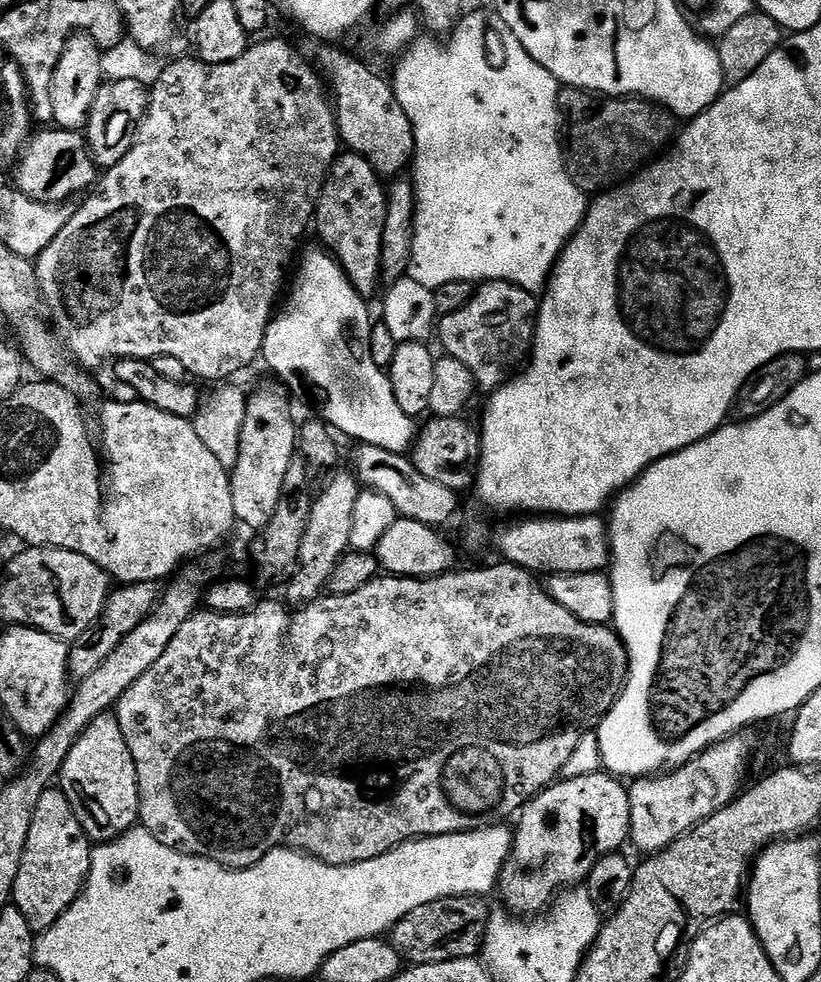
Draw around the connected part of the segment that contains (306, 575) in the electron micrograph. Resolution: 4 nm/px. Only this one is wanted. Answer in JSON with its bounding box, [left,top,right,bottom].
[286,471,361,606]

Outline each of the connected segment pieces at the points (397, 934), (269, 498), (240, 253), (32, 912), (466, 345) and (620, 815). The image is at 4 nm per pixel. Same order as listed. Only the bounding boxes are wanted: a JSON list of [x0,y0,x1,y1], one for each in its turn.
[[390,895,490,966],[230,388,298,528],[34,40,342,382],[12,787,93,934],[438,280,538,394],[498,770,630,914]]

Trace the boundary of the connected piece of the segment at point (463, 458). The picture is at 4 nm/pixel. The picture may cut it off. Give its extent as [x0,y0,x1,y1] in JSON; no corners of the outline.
[410,416,480,493]

